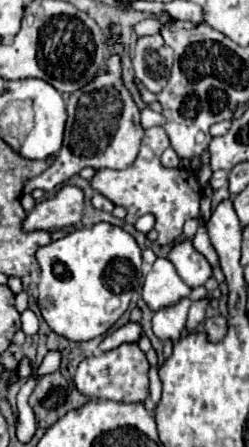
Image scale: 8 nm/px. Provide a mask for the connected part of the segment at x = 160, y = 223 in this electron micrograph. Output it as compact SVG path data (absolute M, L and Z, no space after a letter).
M152 127L146 129L140 153L136 161L126 167L124 171L108 171L100 169L92 179L90 185L100 195L108 197L114 205L120 205L128 211L126 221L136 223L146 213L152 213L156 217L154 229L158 231L156 243L160 247L170 247L182 237L182 227L188 219L196 219L200 215L200 199L202 199L202 187L198 183L198 175L188 169L168 169L160 165L160 155L164 149L170 147L168 135L164 127Z

